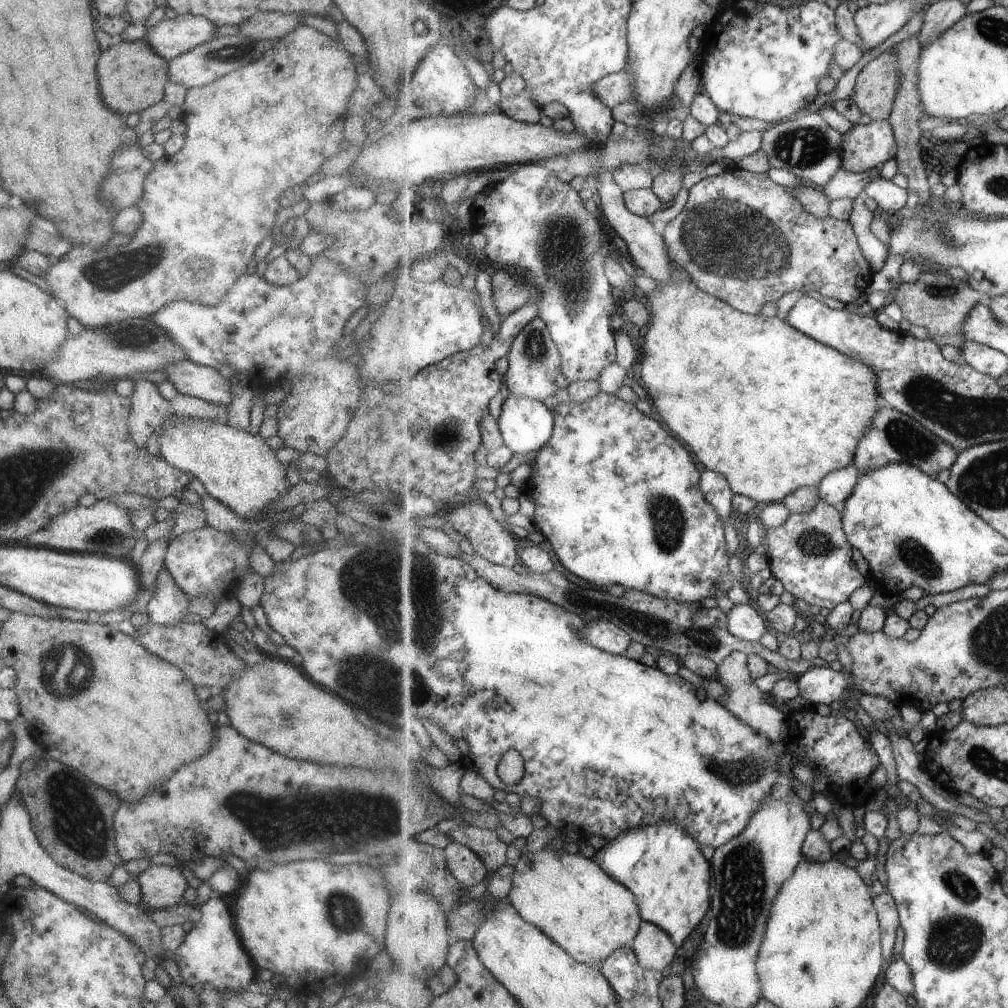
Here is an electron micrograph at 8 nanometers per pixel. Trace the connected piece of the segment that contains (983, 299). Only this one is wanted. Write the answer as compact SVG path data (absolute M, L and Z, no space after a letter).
M924 267L919 275L918 282L905 283L891 290L892 300L901 308L903 317L911 325L927 327L934 340L939 346L952 345L957 350L964 347L966 336L963 334L962 326L970 316L970 312L980 304L988 305L992 297L975 290L969 281L960 281L951 278L943 270Z

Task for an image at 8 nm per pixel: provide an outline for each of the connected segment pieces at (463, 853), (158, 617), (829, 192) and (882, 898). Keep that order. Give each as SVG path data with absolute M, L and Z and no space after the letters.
M452 841L444 851L448 868L462 887L475 886L489 877L490 872L483 859L468 846Z
M161 569L154 580L153 592L145 604L145 613L149 621L156 625L174 625L179 621L198 621L191 617L186 594L177 588L171 575Z
M881 166L862 173L850 173L841 167L830 182L822 190L830 198L831 202L837 199L855 200L860 194L866 192L866 188L881 174Z
M889 892L880 893L875 897L875 906L883 929L883 954L887 960L893 960L897 957L893 948L900 926L900 914L895 899Z

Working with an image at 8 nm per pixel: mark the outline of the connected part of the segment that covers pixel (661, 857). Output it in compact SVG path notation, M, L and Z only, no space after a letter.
M659 821L657 824L649 825L646 827L639 827L623 833L615 840L605 841L605 845L600 848L592 859L605 871L608 872L615 880L618 880L621 884L626 885L627 888L631 889L631 892L635 893L638 900L641 916L644 921L656 924L659 928L665 929L665 932L671 937L671 940L676 944L677 948L681 948L685 944L685 940L691 936L693 932L705 918L705 914L709 912L711 908L711 894L709 894L709 886L711 886L711 864L709 860L703 856L699 844L695 838L691 838L689 833L682 829L679 825L676 825L674 821Z

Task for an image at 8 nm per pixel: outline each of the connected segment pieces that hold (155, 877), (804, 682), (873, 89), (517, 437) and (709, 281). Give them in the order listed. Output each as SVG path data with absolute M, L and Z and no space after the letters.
M148 866L139 876L135 877L139 883L141 900L149 905L149 909L164 909L183 902L182 896L187 888L187 882L177 866Z
M813 667L797 679L800 696L813 707L816 704L833 704L835 700L843 701L851 676L829 667Z
M897 44L860 70L852 99L863 114L873 121L889 120L894 111L901 73Z
M506 395L498 421L505 445L519 454L537 452L555 430L554 412L529 397Z
M731 168L724 170L720 175L701 179L689 189L689 195L683 210L672 221L666 224L662 235L664 236L671 260L681 270L685 270L701 289L706 293L711 293L713 296L727 301L733 308L750 315L761 315L761 310L763 310L765 304L777 302L779 298L783 298L787 292L793 292L793 290L797 291L799 295L801 292L804 292L805 294L817 295L821 298L828 296L843 302L845 305L851 304L851 302L855 302L865 292L865 288L871 284L871 277L873 275L871 264L864 257L854 228L848 221L838 221L831 216L826 219L813 216L793 192L789 192L786 187L773 182L767 173L753 173L739 168Z

